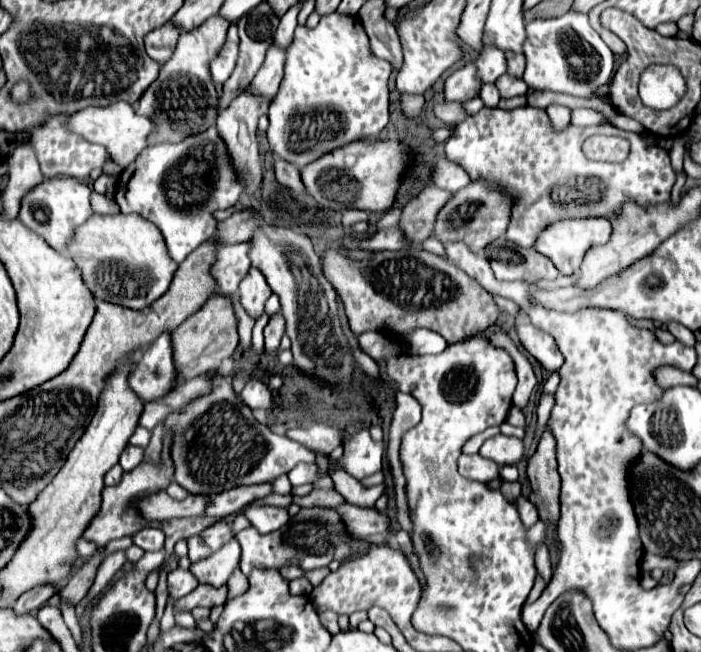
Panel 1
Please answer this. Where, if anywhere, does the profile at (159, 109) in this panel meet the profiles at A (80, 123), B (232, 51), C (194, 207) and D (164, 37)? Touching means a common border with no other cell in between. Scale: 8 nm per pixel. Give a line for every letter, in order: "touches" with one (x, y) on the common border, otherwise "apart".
A: touches (146, 118)
B: touches (215, 58)
C: touches (183, 138)
D: touches (174, 50)

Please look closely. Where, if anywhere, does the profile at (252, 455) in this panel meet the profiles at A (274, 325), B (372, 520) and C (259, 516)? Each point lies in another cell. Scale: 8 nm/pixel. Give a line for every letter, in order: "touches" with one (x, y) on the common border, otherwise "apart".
A: apart
B: apart
C: apart

